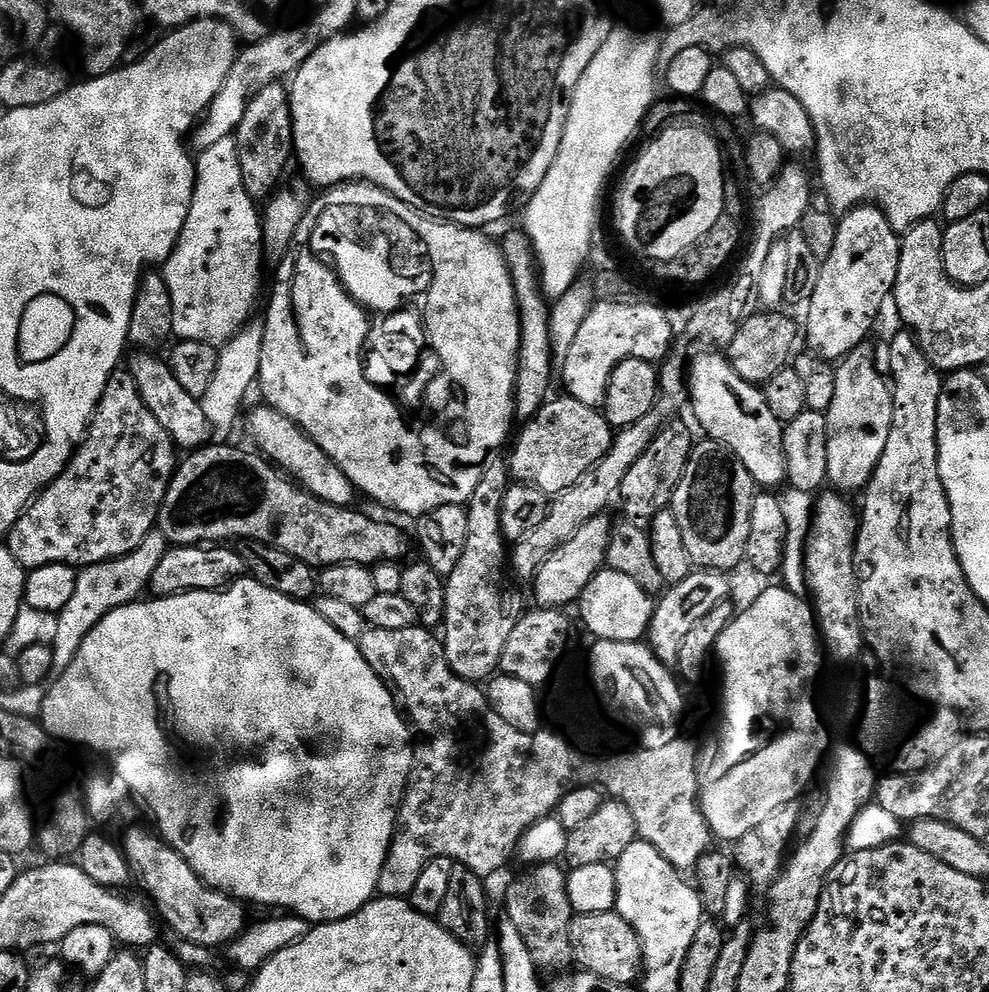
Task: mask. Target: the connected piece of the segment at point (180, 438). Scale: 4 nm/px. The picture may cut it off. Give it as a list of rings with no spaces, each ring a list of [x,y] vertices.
[[[136,350],[133,353],[130,371],[134,382],[138,382],[142,400],[146,402],[146,406],[150,406],[150,412],[154,414],[154,418],[162,422],[162,426],[170,434],[172,443],[180,450],[205,447],[211,441],[211,427],[207,422],[201,401],[195,396],[186,394],[186,390],[182,390],[178,378],[174,378],[167,359],[159,360],[156,354],[148,350]]]

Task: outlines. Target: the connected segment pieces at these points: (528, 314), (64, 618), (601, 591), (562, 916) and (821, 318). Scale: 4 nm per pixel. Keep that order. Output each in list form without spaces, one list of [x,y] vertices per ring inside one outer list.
[[[522,230],[508,232],[502,239],[502,251],[504,261],[510,270],[510,278],[514,282],[516,291],[516,305],[520,308],[520,361],[516,367],[516,414],[515,419],[520,422],[527,422],[535,416],[536,411],[541,408],[549,399],[548,391],[552,388],[552,339],[550,338],[550,300],[542,291],[542,285],[538,275],[538,265],[536,253],[532,250],[532,243],[528,241],[528,236]]]
[[[153,530],[142,542],[142,546],[138,546],[130,554],[119,556],[117,560],[107,560],[101,564],[92,564],[89,568],[79,569],[74,595],[56,618],[58,634],[54,634],[51,643],[54,654],[53,677],[63,674],[70,662],[74,662],[82,642],[86,642],[90,630],[94,630],[94,626],[98,626],[102,618],[106,618],[114,609],[121,608],[124,604],[139,601],[145,595],[154,569],[158,567],[158,562],[162,562],[169,547],[164,535],[159,530]]]
[[[605,567],[593,580],[589,580],[578,607],[585,626],[596,635],[597,641],[634,643],[643,641],[648,635],[654,600],[650,593],[638,586],[638,582],[634,582],[634,578]]]
[[[559,863],[538,864],[529,867],[504,892],[506,918],[514,922],[518,934],[530,946],[534,962],[541,973],[560,974],[573,967],[570,946],[570,922],[574,911],[567,894],[568,877]]]
[[[858,204],[856,207],[843,213],[839,217],[836,226],[836,237],[834,238],[834,250],[830,250],[830,254],[822,261],[820,266],[820,273],[818,274],[818,286],[814,286],[814,294],[809,296],[806,301],[808,307],[808,317],[805,318],[804,324],[802,320],[802,336],[808,339],[808,344],[813,353],[821,356],[823,360],[829,362],[839,362],[848,356],[859,344],[865,343],[869,339],[868,335],[872,332],[872,327],[876,324],[876,319],[880,316],[880,311],[884,308],[884,303],[889,303],[890,297],[893,295],[896,287],[896,279],[898,278],[898,258],[900,257],[900,241],[901,237],[890,226],[890,222],[886,218],[886,214],[881,208],[876,207],[874,204]]]

